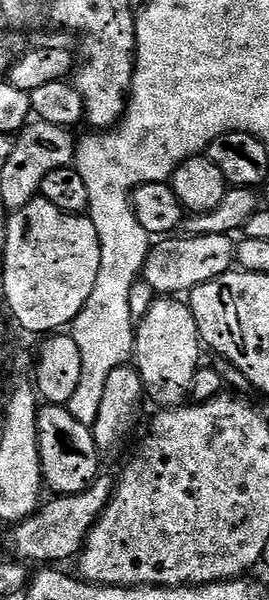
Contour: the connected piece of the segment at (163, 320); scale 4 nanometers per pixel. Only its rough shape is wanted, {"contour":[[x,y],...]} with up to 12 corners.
{"contour":[[155,299],[133,367],[159,409],[191,399],[204,345],[189,303]]}

